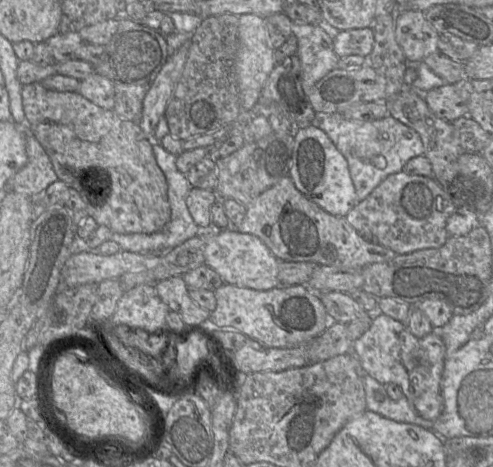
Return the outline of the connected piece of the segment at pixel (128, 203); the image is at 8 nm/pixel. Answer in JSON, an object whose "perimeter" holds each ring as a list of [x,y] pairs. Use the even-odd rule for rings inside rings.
{"perimeter":[[[33,82],[22,86],[23,110],[26,116],[27,130],[30,130],[39,140],[53,164],[58,179],[69,187],[76,189],[86,204],[88,215],[92,216],[98,225],[105,225],[112,232],[117,233],[145,233],[150,234],[161,231],[170,221],[171,208],[168,200],[168,186],[166,177],[156,162],[153,152],[153,140],[148,139],[137,122],[121,118],[113,109],[104,109],[83,97],[76,91],[60,92],[46,89],[41,82]]]}

